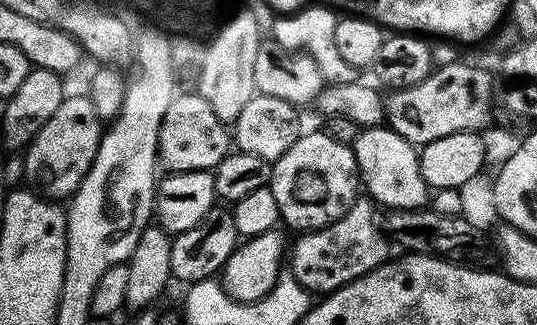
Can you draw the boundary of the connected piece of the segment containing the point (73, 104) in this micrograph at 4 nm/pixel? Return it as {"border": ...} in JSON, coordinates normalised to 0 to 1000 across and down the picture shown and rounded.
{"border":[[[125,289],[112,335],[104,335],[104,348],[89,360],[56,449],[47,455],[48,551],[63,560],[65,566],[58,566],[80,603],[99,606],[108,618],[128,615],[166,532],[192,406],[192,382],[175,345],[175,314],[158,289]]]}

